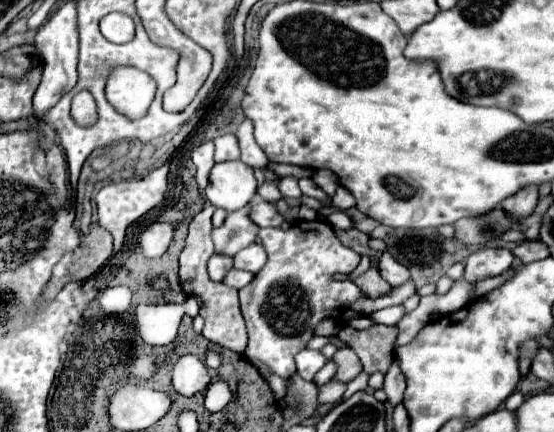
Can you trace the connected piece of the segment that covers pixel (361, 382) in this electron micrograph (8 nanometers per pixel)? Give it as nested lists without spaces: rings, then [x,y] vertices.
[[[361,373],[359,377],[355,377],[355,379],[349,383],[349,387],[347,387],[347,391],[345,391],[343,399],[351,397],[355,391],[361,391],[361,389],[365,389],[365,387],[367,387],[367,379],[369,379],[369,375],[367,375],[367,373]]]

